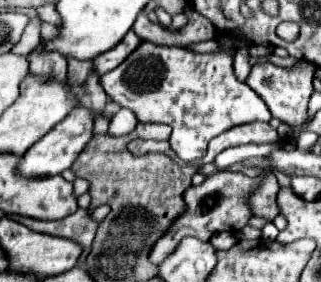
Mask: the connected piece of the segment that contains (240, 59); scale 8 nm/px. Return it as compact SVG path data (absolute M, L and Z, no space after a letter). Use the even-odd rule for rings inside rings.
M240 46L240 48L238 48L238 52L236 52L236 56L234 56L234 74L236 74L236 78L238 78L238 80L242 80L242 82L246 80L248 72L250 72L248 56L250 56L250 52L248 52L248 48L246 48L246 46Z

